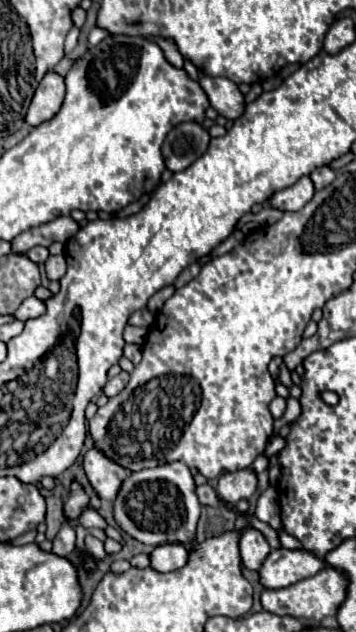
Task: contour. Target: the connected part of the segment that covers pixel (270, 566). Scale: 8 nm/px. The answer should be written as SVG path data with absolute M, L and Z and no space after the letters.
M277 548L271 550L265 558L259 576L265 588L285 588L309 576L315 576L319 570L325 568L325 560L319 560L313 552L303 548L299 550L285 550Z

